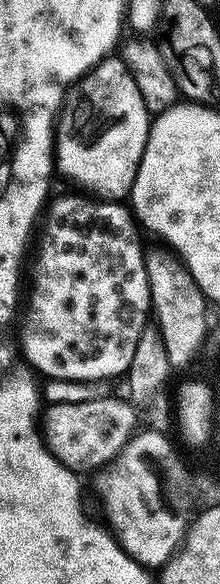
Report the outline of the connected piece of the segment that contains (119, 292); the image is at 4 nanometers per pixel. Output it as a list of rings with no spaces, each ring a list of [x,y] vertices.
[[[84,194],[76,195],[80,196],[53,195],[47,201],[46,211],[42,216],[42,223],[38,228],[40,245],[36,248],[36,261],[32,264],[32,285],[28,288],[28,305],[23,305],[22,308],[22,316],[30,316],[30,320],[21,319],[18,324],[18,328],[30,326],[30,336],[28,336],[30,342],[26,346],[18,346],[18,348],[25,357],[28,357],[29,361],[27,360],[27,363],[37,373],[45,372],[43,374],[45,377],[106,382],[111,376],[123,377],[127,373],[131,359],[134,357],[134,350],[138,347],[139,335],[142,334],[145,324],[149,323],[150,320],[148,279],[146,278],[146,266],[144,265],[146,252],[143,247],[140,249],[140,240],[136,237],[137,225],[134,223],[133,213],[123,203],[109,202],[103,198],[89,198]]]

